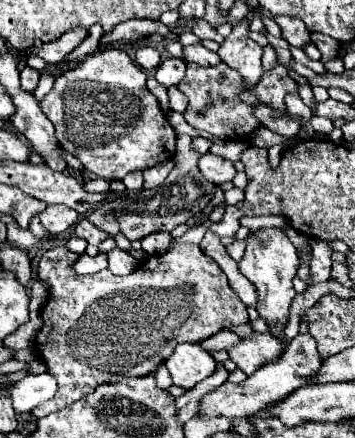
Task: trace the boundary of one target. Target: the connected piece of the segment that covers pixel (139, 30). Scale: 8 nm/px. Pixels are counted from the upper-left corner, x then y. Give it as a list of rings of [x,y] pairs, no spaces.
[[[130,20],[124,24],[118,24],[110,34],[102,36],[100,44],[108,44],[108,42],[134,42],[134,40],[142,40],[148,38],[150,34],[162,34],[164,38],[172,36],[172,30],[168,26],[164,26],[160,20]]]

